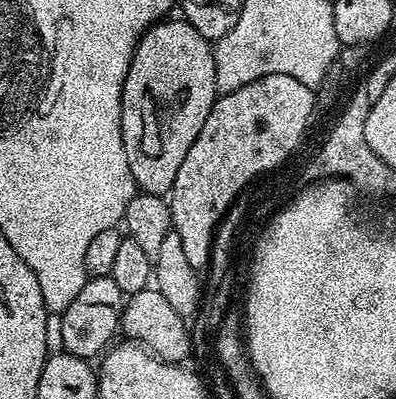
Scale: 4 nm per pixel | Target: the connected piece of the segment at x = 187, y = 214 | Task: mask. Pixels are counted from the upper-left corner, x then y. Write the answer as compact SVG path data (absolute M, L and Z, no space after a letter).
M274 74L261 76L253 80L253 84L237 88L237 92L219 94L216 97L213 108L205 120L205 128L201 128L197 140L193 140L193 148L189 148L185 161L181 163L181 169L177 171L177 180L173 180L169 191L173 233L181 236L185 257L189 264L193 264L195 270L203 272L208 269L216 230L230 209L231 203L258 179L258 173L264 166L274 166L275 162L279 162L283 155L291 150L291 146L295 145L308 111L317 104L317 98L314 98L313 94L312 87L301 84L301 80L293 80L293 76Z

